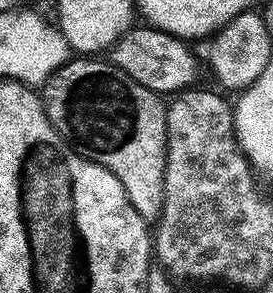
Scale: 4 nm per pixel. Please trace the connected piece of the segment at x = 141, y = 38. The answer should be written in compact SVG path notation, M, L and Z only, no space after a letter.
M140 23L127 29L115 41L110 50L110 60L114 67L130 75L134 83L142 83L142 87L161 95L175 95L193 88L197 84L196 76L200 73L200 65L202 69L201 58L199 61L188 45L191 44L185 38L175 37L161 29L154 29L147 23Z

